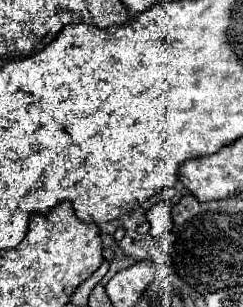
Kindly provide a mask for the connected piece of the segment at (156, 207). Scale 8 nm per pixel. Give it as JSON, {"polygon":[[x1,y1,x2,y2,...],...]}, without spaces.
{"polygon":[[158,201,154,203,148,213,146,213,146,219,150,223,150,237,160,237,164,235,166,231,170,231,172,227,172,219,170,219,170,211,166,211,166,201]]}

